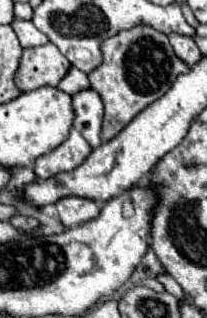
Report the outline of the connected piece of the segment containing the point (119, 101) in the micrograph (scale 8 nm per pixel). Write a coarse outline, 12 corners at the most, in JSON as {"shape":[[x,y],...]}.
{"shape":[[148,26],[104,42],[88,74],[102,142],[164,96],[188,66]]}

